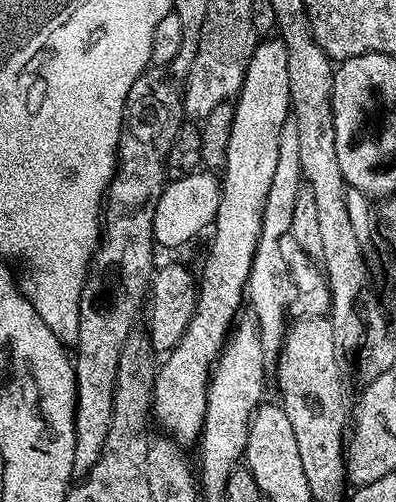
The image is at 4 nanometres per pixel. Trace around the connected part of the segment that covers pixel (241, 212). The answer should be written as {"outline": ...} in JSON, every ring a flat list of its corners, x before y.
{"outline":[[270,36,264,40,258,41,255,52,251,56,251,60,247,64,247,70,243,76,243,84,240,90,235,95,234,110,234,123,231,126,230,140,227,144,226,152,226,164,223,169,223,175,220,179,220,192,221,199,218,204,218,212,216,216,215,225,212,227,211,233,213,232,213,243,209,246,209,255,205,258,205,263,201,266,201,274,199,270,199,285,197,287,197,307,195,312,191,316,191,324,187,324,187,332,179,340,179,344,174,350,168,351,164,355,165,363,160,363,157,366,157,379,155,380,155,388,153,389,153,405,151,407,152,417,162,426,164,433,168,437,172,438,174,442,178,444,184,444,184,442,196,443,201,437,201,429,204,424,204,412,207,410,207,394,209,386,209,377,213,371,214,363,221,354,221,350,225,346,225,341,230,335,230,331,234,327,235,319,238,317,239,312,237,309,243,306,243,299,246,297,249,273,251,272,251,264,256,256,256,248,260,240,260,232,263,228,263,216,264,216,264,205,267,204,267,194,270,191,272,176,275,173,275,164,278,163,279,159,279,140,280,132,283,129,285,121,291,117,291,103,289,100,289,81,287,80,287,48,284,42,281,41,280,37]]}

